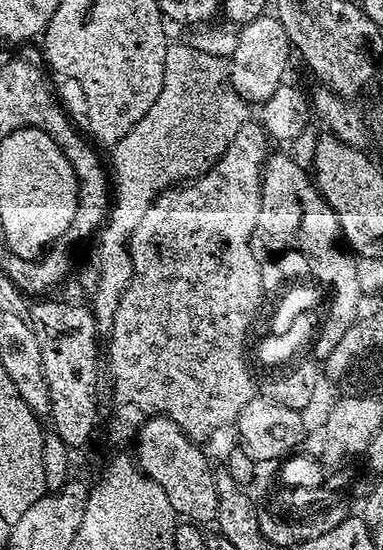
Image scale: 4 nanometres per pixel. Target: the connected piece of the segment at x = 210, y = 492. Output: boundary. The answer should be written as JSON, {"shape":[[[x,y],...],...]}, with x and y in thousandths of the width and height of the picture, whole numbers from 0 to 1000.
{"shape":[[[402,755],[368,771],[355,793],[355,840],[371,856],[397,858],[399,835],[441,835],[433,871],[426,884],[441,895],[441,909],[452,920],[454,938],[517,955],[554,953],[567,942],[572,911],[567,909],[567,875],[561,856],[546,851],[546,835],[522,820],[517,807],[493,798],[457,765],[431,755]]]}

